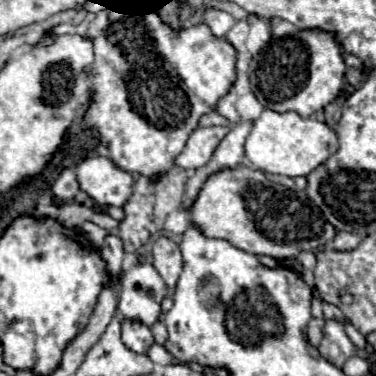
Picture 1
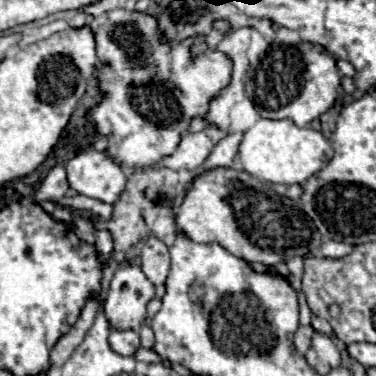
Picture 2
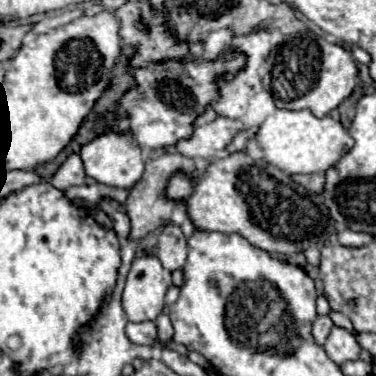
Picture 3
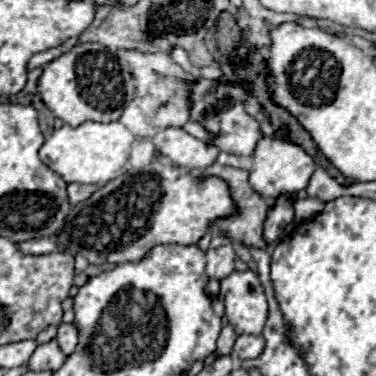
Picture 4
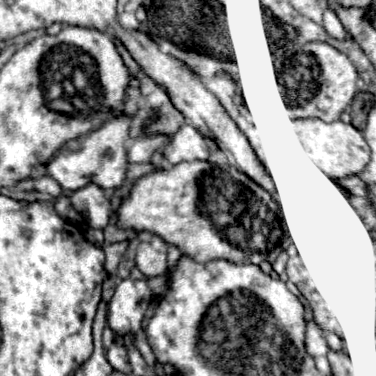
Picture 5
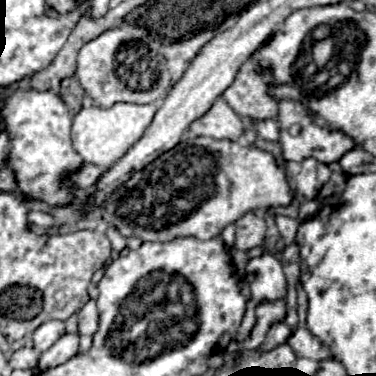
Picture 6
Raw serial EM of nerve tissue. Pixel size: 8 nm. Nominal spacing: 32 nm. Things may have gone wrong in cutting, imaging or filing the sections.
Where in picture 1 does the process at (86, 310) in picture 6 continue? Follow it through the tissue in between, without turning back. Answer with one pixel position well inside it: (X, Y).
(315, 330)

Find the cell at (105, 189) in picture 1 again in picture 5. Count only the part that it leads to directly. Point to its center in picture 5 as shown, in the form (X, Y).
(98, 160)

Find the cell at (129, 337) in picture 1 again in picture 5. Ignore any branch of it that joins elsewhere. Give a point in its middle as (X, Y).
(117, 356)

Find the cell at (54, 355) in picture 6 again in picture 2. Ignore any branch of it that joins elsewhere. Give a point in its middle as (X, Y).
(323, 356)

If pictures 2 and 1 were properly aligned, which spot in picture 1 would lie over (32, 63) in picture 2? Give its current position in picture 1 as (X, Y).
(34, 67)

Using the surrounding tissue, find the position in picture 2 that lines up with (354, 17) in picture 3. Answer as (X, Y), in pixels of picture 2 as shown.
(335, 27)

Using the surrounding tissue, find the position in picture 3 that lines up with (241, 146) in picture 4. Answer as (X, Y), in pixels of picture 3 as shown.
(152, 134)

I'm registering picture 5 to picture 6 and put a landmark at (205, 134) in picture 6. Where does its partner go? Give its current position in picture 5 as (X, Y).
(200, 156)

